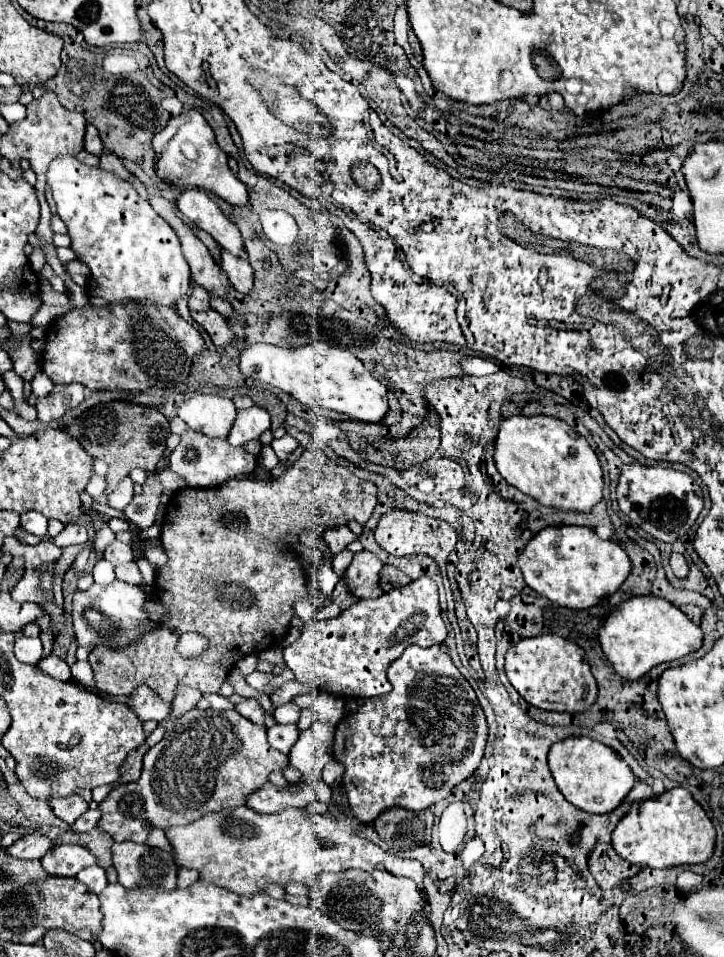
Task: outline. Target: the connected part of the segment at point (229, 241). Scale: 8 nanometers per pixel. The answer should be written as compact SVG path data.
M187 189L177 199L177 205L191 223L207 231L223 249L231 255L241 255L243 239L237 225L223 215L219 205L205 191Z

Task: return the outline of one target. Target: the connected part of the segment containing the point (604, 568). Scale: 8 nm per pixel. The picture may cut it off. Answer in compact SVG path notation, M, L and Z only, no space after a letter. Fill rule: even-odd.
M549 527L547 531L541 531L541 533L551 535L551 557L553 559L551 561L537 559L547 549L543 535L539 535L527 543L527 557L519 567L523 571L525 583L539 595L553 601L555 605L575 609L575 611L589 609L597 605L603 597L613 595L623 585L623 581L627 579L631 571L629 555L615 541L599 539L593 529L571 527L569 531L569 527ZM529 553L535 553L535 555L529 555Z

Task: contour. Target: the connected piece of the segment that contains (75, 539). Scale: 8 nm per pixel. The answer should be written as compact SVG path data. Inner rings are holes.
M69 523L69 525L65 525L65 529L63 529L63 531L61 531L53 541L55 541L55 545L59 545L59 547L85 543L85 541L87 541L87 529L85 529L83 525Z

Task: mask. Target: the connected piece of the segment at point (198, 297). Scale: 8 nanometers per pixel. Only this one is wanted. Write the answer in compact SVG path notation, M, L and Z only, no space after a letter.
M193 287L191 297L189 297L189 309L191 311L207 311L209 309L209 299L211 299L211 295L205 289Z

